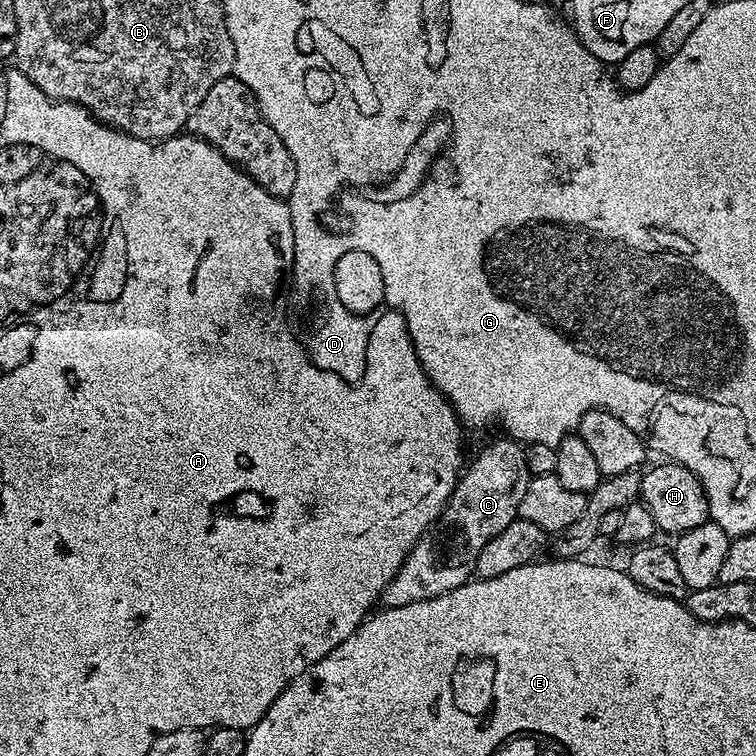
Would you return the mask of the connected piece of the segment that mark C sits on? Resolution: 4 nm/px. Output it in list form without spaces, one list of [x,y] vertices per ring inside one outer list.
[[[511,438],[496,440],[488,444],[472,460],[472,465],[463,469],[456,482],[456,489],[436,523],[422,534],[422,538],[410,550],[410,554],[402,562],[398,574],[384,587],[379,603],[386,608],[394,606],[410,606],[410,602],[422,602],[430,598],[438,598],[438,594],[446,594],[466,581],[473,579],[478,562],[478,554],[482,554],[482,546],[494,538],[494,534],[502,534],[510,522],[517,519],[518,509],[522,502],[522,494],[526,494],[529,482],[528,467],[524,457],[524,448]]]

